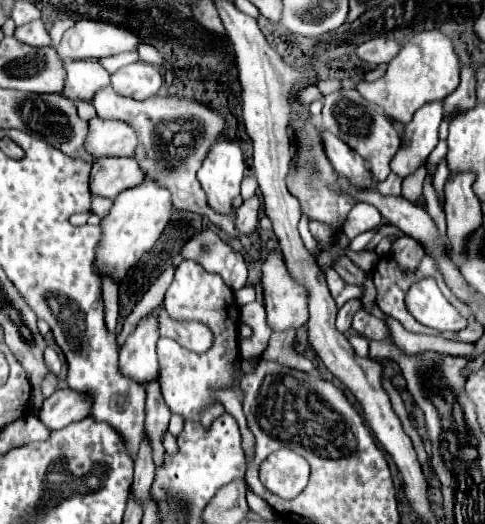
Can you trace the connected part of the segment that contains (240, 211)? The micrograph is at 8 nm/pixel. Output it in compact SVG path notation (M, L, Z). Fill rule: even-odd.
M255 194L249 200L245 200L235 212L237 212L237 230L241 234L249 234L257 228L257 216L259 216L259 208L261 208L261 198Z

